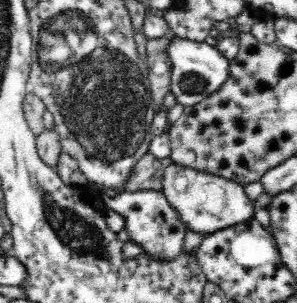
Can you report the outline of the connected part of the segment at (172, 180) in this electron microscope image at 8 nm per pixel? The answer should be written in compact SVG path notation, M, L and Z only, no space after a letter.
M172 163L165 167L162 186L162 192L172 207L180 213L180 219L186 228L196 230L202 235L246 223L254 217L254 201L246 195L244 186L220 176L204 174Z

